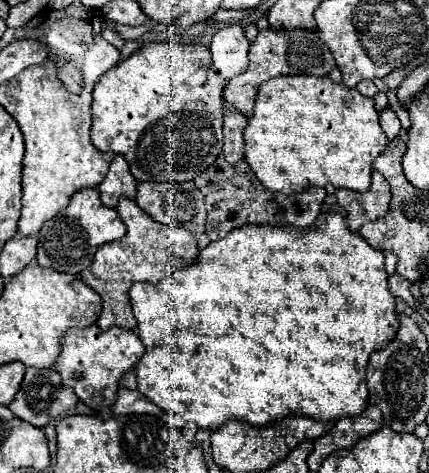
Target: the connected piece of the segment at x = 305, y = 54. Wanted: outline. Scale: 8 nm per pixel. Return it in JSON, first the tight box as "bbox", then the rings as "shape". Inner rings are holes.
{"bbox":[224,31,336,119],"shape":[[[260,31],[258,37],[254,39],[254,43],[250,45],[250,53],[248,53],[248,69],[240,75],[236,75],[234,79],[230,79],[224,87],[224,101],[230,103],[232,107],[236,107],[246,119],[250,119],[252,109],[254,109],[254,99],[258,93],[258,87],[272,79],[272,77],[280,77],[280,75],[314,75],[314,77],[322,77],[328,75],[330,69],[336,67],[332,53],[328,49],[324,49],[324,43],[320,43],[318,35],[314,31]]]}

